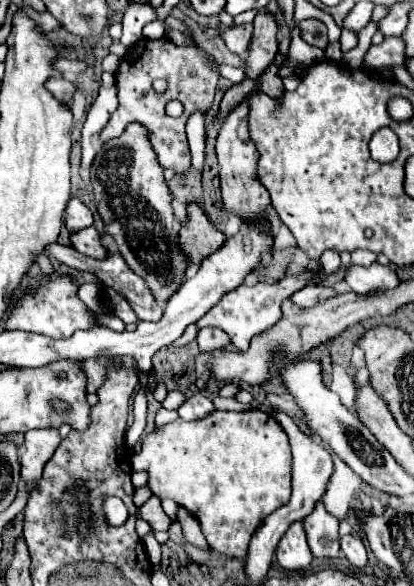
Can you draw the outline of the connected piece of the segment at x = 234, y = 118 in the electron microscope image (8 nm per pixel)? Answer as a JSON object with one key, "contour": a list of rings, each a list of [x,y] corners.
{"contour":[[[251,91],[239,105],[233,107],[233,111],[225,117],[219,137],[217,137],[217,157],[219,157],[219,169],[221,169],[223,203],[225,203],[227,211],[231,211],[243,219],[267,217],[265,211],[267,211],[267,205],[271,203],[267,189],[257,179],[259,153],[249,135],[249,101],[253,95],[257,95],[257,91]]]}

